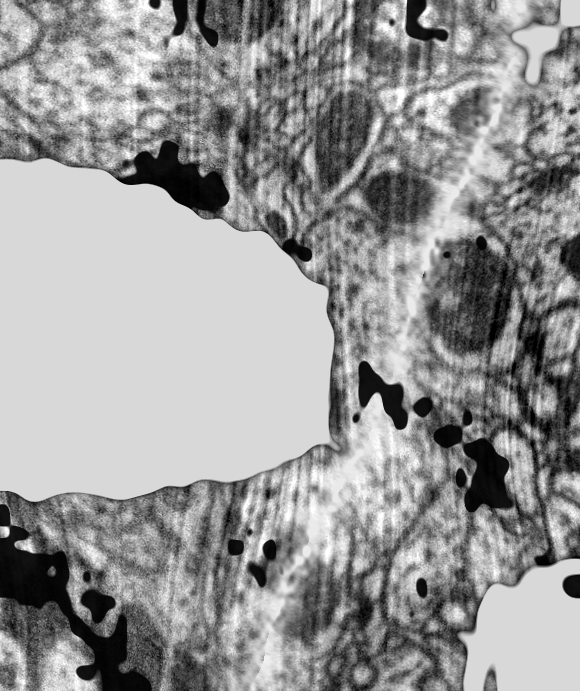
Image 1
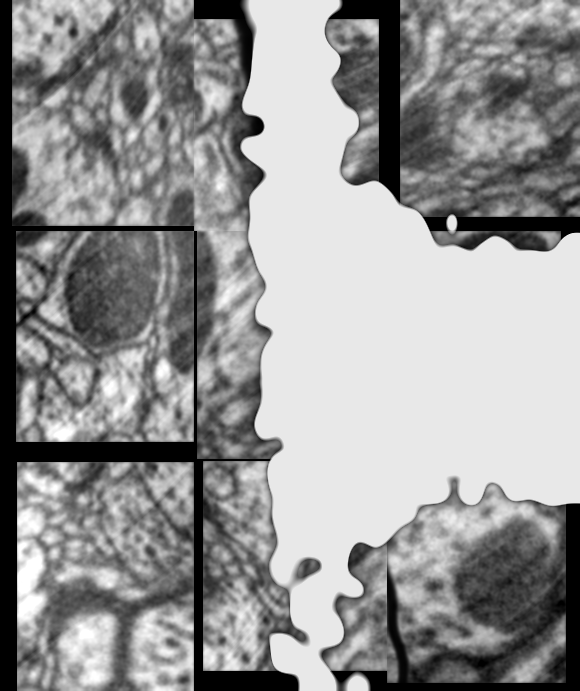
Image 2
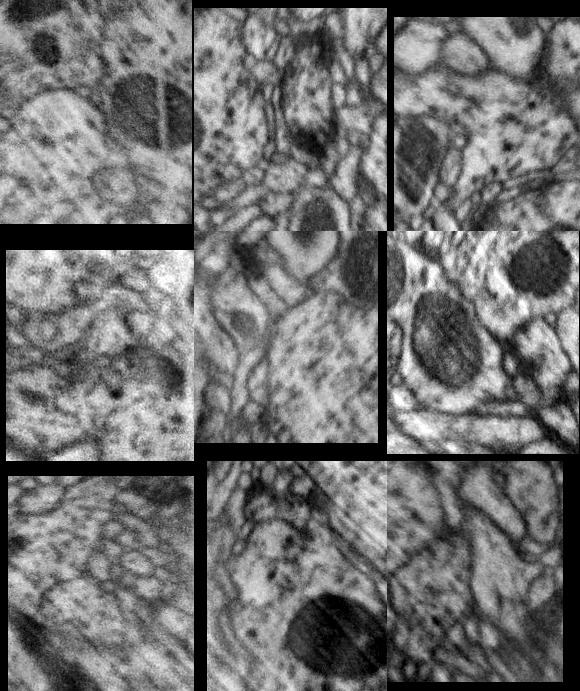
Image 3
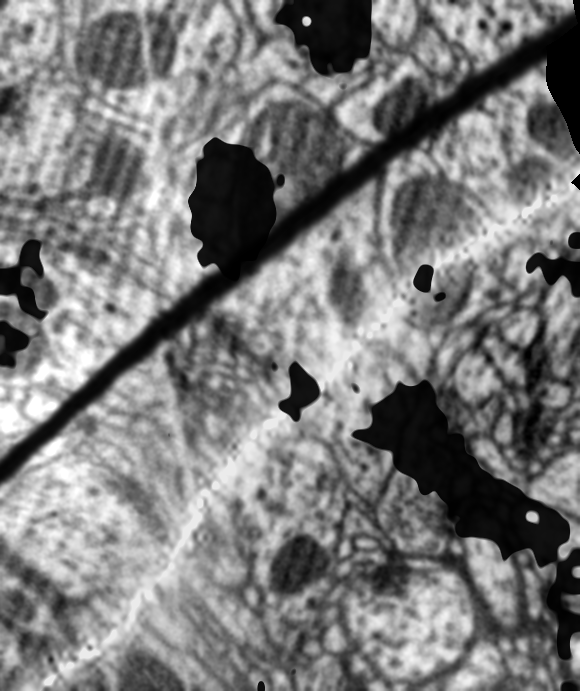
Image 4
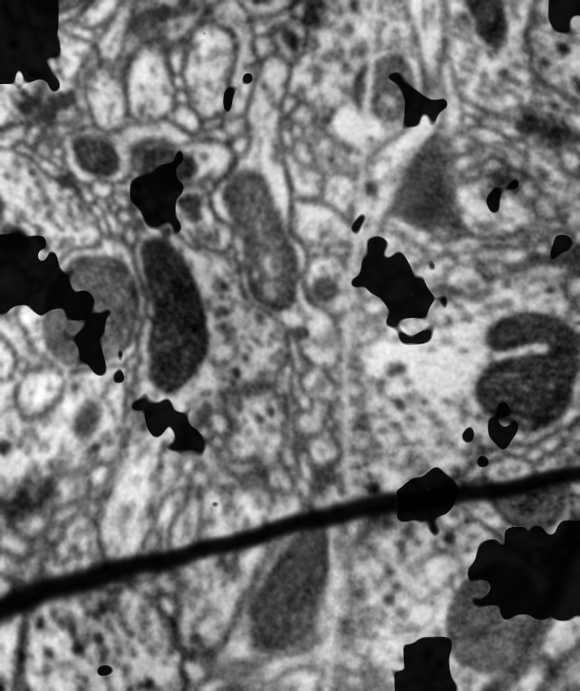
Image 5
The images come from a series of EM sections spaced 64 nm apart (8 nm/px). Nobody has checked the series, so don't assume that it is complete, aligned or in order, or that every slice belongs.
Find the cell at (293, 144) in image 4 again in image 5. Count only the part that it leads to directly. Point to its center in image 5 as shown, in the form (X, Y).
(272, 267)

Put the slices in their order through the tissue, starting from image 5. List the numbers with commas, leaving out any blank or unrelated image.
5, 2, 4, 1, 3

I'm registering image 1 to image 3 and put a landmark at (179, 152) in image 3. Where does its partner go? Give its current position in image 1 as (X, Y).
(255, 42)

